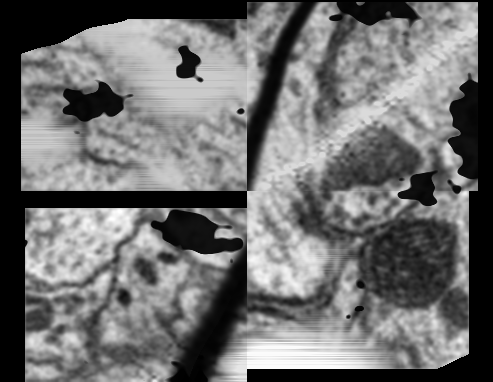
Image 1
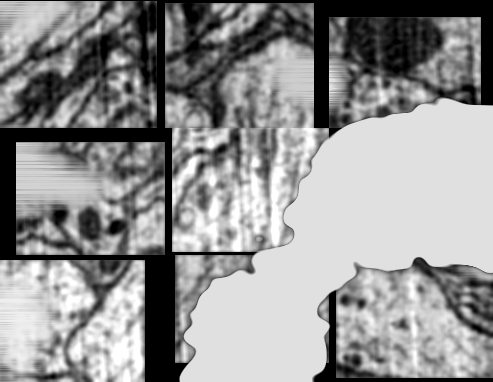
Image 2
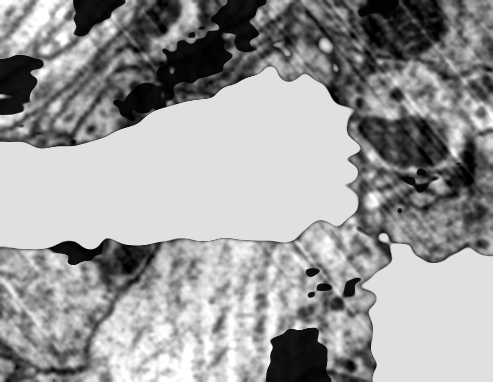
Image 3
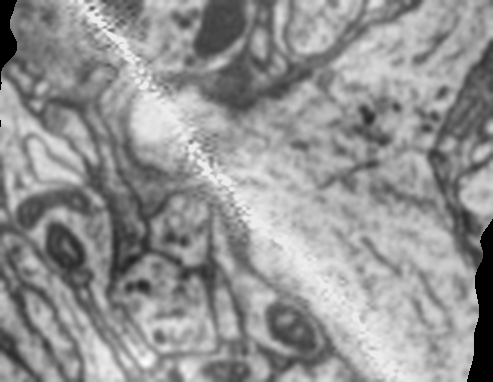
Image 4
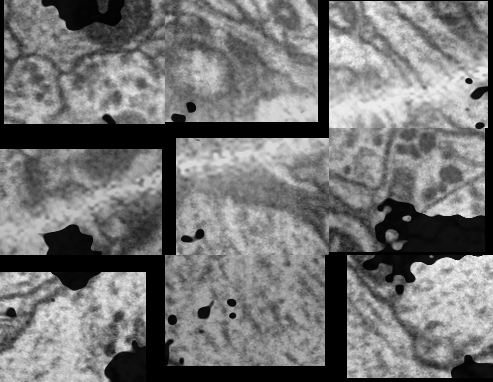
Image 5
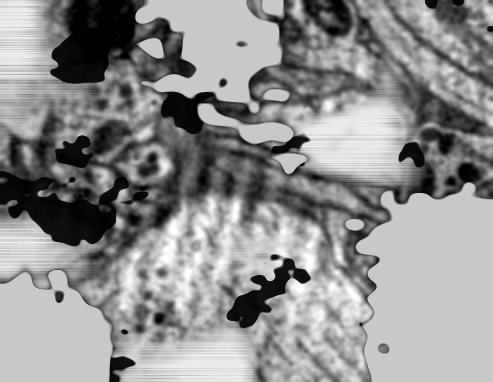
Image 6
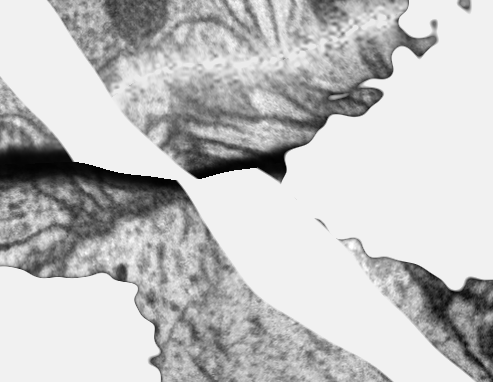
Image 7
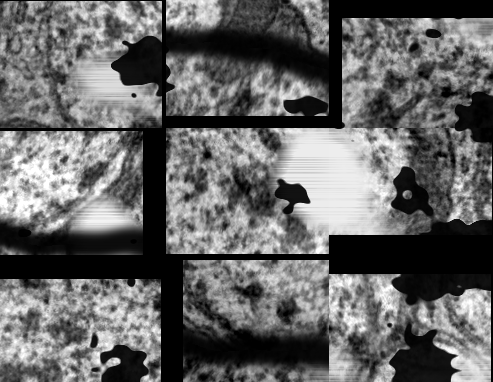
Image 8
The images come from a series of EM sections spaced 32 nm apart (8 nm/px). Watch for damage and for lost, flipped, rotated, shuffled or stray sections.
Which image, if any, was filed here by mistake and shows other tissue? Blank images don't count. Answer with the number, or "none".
8

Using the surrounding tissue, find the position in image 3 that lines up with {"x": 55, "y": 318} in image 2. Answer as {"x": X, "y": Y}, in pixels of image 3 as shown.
{"x": 75, "y": 313}

